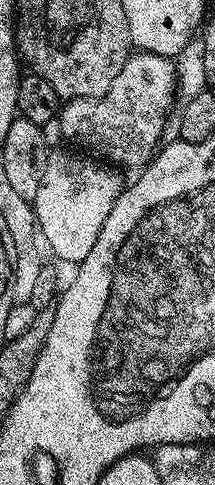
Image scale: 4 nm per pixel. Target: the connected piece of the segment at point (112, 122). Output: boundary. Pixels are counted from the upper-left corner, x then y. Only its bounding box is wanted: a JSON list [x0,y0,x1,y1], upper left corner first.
[57,50,176,170]

